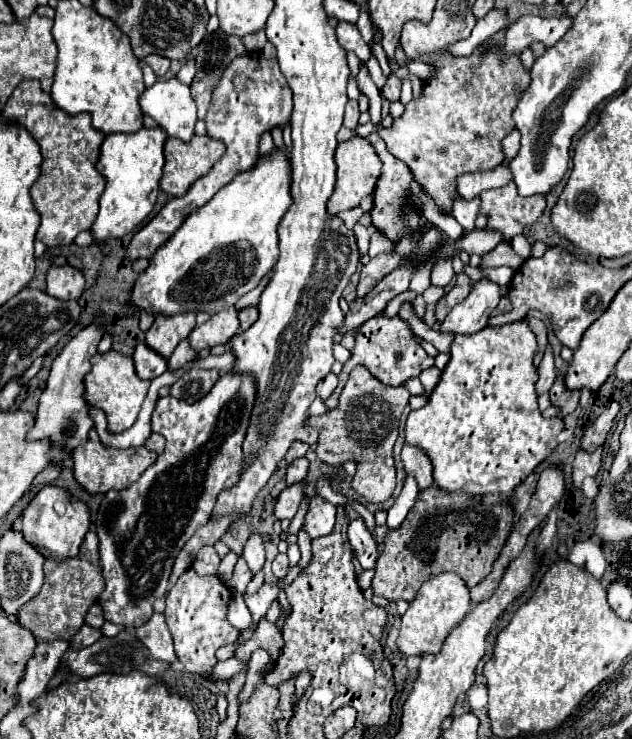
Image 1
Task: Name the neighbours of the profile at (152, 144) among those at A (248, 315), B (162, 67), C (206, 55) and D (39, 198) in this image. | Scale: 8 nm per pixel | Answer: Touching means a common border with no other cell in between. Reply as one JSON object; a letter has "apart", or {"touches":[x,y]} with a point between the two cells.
{"A":"apart","B":"apart","C":"apart","D":{"touches":[104,182]}}

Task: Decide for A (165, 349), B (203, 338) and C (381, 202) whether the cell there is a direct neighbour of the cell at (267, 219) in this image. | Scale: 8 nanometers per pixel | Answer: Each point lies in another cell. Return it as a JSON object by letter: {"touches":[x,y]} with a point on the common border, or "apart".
{"A":{"touches":[175,314]},"B":{"touches":[223,309]},"C":"apart"}

